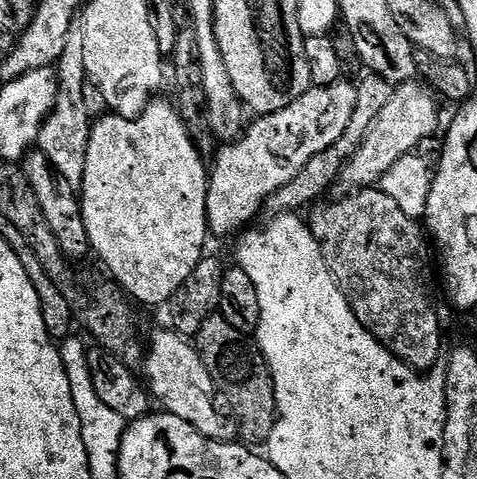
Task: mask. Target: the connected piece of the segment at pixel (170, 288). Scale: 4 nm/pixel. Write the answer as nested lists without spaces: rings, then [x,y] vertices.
[[[152,101],[146,106],[146,112],[138,119],[125,119],[113,113],[107,113],[97,120],[90,128],[90,140],[88,141],[88,157],[84,161],[84,177],[80,188],[80,198],[82,201],[82,212],[84,213],[84,225],[88,229],[88,237],[93,254],[102,258],[102,263],[111,271],[113,282],[117,283],[135,304],[147,303],[150,307],[158,307],[169,304],[170,298],[188,281],[192,274],[192,269],[204,257],[202,251],[206,247],[208,240],[208,228],[206,226],[206,184],[208,182],[208,167],[204,162],[204,157],[196,149],[192,137],[188,133],[186,123],[180,117],[177,107],[173,102],[158,103]]]

